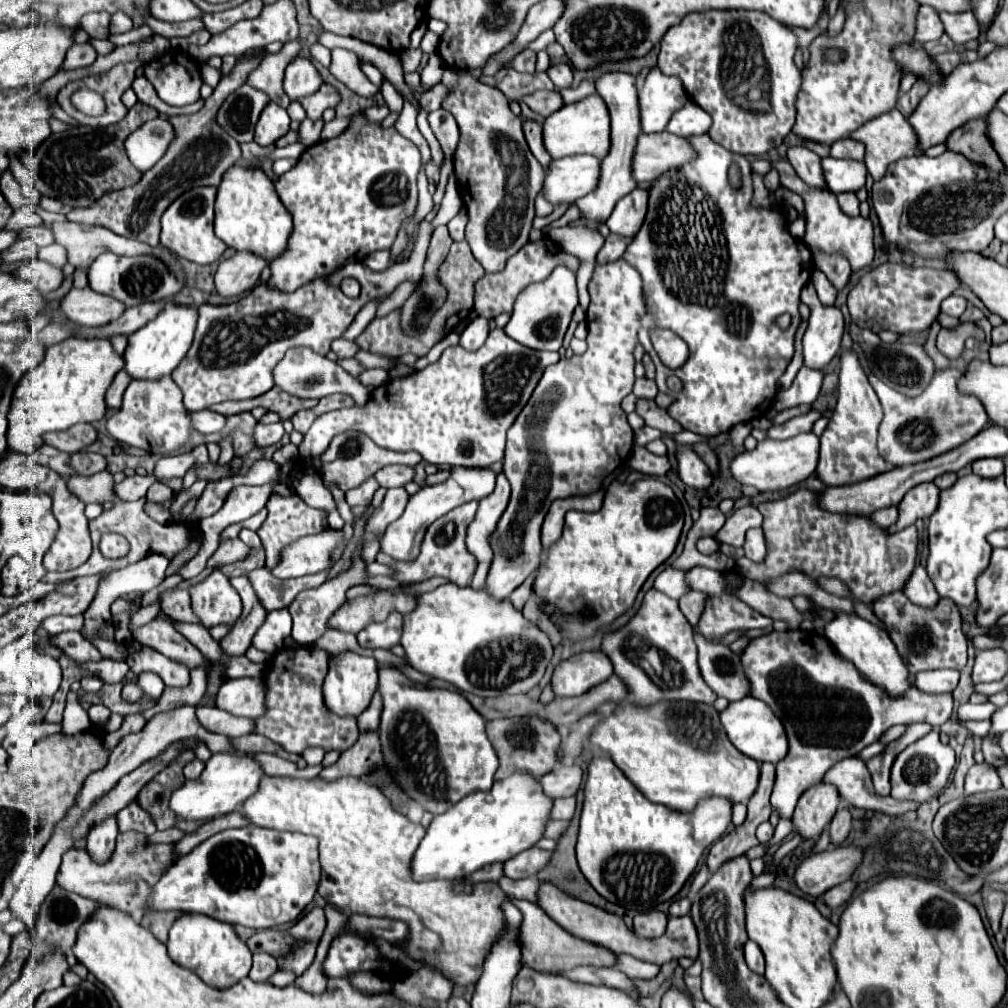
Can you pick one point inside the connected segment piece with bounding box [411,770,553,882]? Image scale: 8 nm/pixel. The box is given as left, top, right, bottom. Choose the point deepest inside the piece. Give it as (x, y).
(485, 827)

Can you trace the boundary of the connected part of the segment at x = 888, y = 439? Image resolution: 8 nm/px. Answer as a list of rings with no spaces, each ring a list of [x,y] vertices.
[[[961,368],[935,372],[929,388],[925,388],[925,392],[915,398],[893,392],[879,378],[869,376],[869,382],[883,406],[883,422],[879,426],[879,454],[887,462],[895,466],[925,462],[965,444],[969,438],[977,436],[983,430],[983,426],[987,424],[987,412],[977,398],[963,396],[957,390],[961,374]]]

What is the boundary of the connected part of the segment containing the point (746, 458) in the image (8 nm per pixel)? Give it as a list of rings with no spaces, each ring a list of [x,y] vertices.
[[[805,432],[805,434],[793,436],[789,440],[767,438],[765,442],[757,444],[755,450],[741,452],[731,462],[731,472],[737,482],[755,486],[759,492],[785,490],[785,488],[791,488],[791,486],[803,482],[807,476],[811,476],[817,468],[817,460],[819,460],[819,438],[813,432]]]

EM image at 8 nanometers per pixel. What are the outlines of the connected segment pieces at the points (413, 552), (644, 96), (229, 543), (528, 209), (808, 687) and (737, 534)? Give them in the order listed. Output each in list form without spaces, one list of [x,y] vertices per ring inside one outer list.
[[[453,466],[451,474],[445,482],[433,484],[433,486],[423,486],[417,494],[409,496],[407,508],[401,518],[391,522],[381,538],[381,548],[379,552],[395,558],[395,560],[415,560],[419,556],[419,548],[425,536],[425,530],[431,522],[435,522],[439,516],[451,512],[453,508],[471,502],[471,500],[481,500],[489,496],[495,490],[495,478],[497,474],[491,468],[465,468],[465,466]]]
[[[653,66],[645,84],[639,88],[641,126],[643,132],[663,132],[673,112],[689,100],[683,82],[677,76],[667,76]]]
[[[223,540],[217,548],[217,552],[207,562],[209,568],[221,566],[221,564],[233,564],[239,560],[245,560],[251,554],[251,548],[245,546],[241,540]]]
[[[447,68],[441,82],[447,86],[447,96],[443,98],[441,108],[451,112],[459,124],[459,144],[453,162],[459,180],[459,192],[469,212],[465,238],[471,246],[473,256],[481,262],[481,266],[487,272],[499,272],[505,268],[507,260],[529,240],[529,230],[535,218],[535,198],[543,186],[545,172],[541,164],[535,160],[535,156],[531,154],[523,136],[521,120],[509,110],[509,100],[501,90],[481,84],[475,76],[471,76],[465,70]]]
[[[785,630],[785,632],[769,632],[749,642],[749,646],[741,654],[741,664],[745,670],[745,676],[749,676],[751,682],[751,696],[763,700],[783,722],[789,738],[789,754],[785,760],[781,760],[775,768],[775,786],[771,794],[771,806],[779,810],[781,818],[791,818],[795,804],[799,796],[815,782],[823,778],[823,774],[837,764],[843,758],[855,756],[865,746],[879,740],[879,736],[895,726],[895,724],[909,724],[909,722],[929,722],[933,726],[941,726],[951,718],[951,694],[925,694],[917,688],[911,688],[905,696],[897,700],[889,700],[889,696],[865,682],[857,668],[841,658],[833,644],[817,634],[815,630]]]
[[[743,506],[737,508],[725,522],[725,526],[713,536],[719,544],[729,544],[729,546],[743,546],[745,532],[749,528],[757,528],[763,524],[761,512],[755,506]]]

